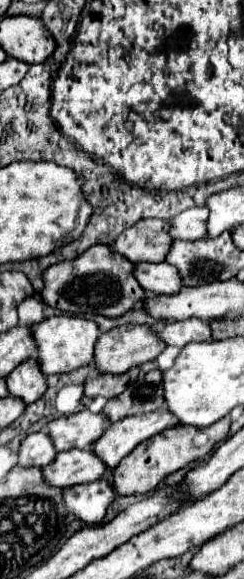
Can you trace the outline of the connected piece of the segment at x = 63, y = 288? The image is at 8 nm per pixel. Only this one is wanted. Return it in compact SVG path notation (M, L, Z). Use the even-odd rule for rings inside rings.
M94 245L76 259L50 265L42 273L44 287L40 291L40 297L46 305L72 315L100 313L106 317L120 317L134 305L142 303L142 297L146 297L146 293L142 293L142 287L134 283L134 275L130 275L130 271L134 271L134 263L130 263L126 257L112 253L108 245Z

